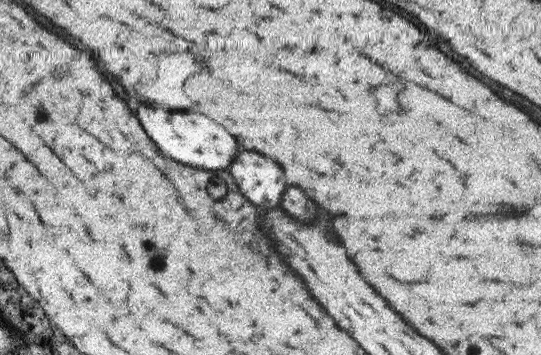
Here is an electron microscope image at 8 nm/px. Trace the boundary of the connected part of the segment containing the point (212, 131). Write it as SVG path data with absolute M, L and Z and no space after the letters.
M138 106L136 108L136 118L142 126L142 130L146 132L146 136L156 144L156 148L182 164L188 166L196 166L196 168L215 171L222 170L230 164L232 156L234 156L234 140L228 132L224 132L224 128L220 128L218 124L214 124L212 120L208 120L202 114L194 114L194 112L180 112L180 110L160 110L160 108L148 108L148 106Z

